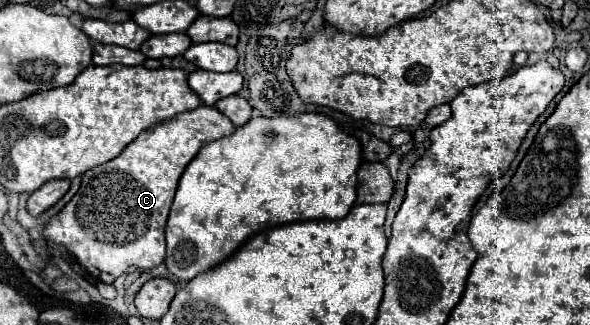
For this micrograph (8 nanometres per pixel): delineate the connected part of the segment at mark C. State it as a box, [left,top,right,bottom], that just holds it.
[45,105,235,283]

